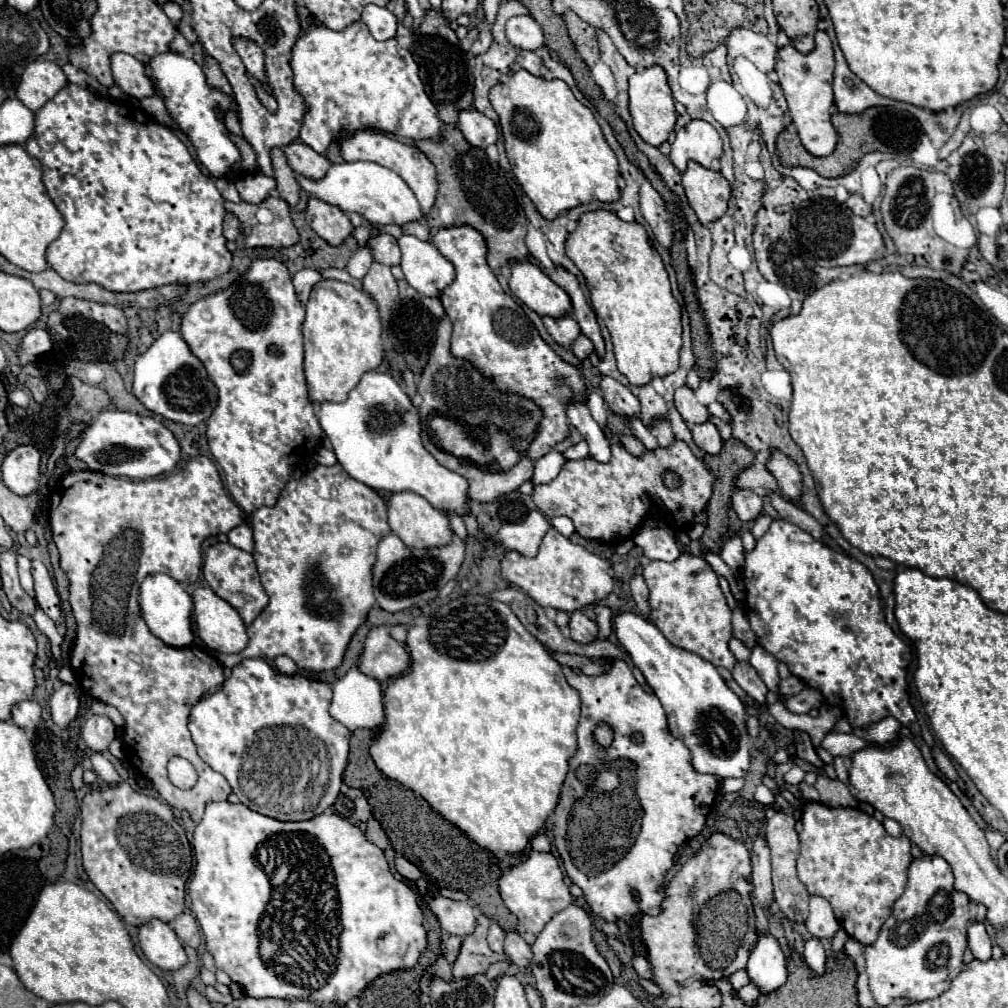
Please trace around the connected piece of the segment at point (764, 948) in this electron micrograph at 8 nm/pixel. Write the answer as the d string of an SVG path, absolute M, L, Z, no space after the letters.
M757 933L757 943L751 949L747 973L761 993L771 993L787 981L785 955L779 941L771 933Z

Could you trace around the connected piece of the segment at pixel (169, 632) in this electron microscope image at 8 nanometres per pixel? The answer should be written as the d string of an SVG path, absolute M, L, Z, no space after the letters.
M167 573L149 575L139 587L139 607L141 617L145 619L149 631L159 637L165 645L171 647L187 647L193 643L193 625L191 625L191 611L193 603L181 583L177 583Z

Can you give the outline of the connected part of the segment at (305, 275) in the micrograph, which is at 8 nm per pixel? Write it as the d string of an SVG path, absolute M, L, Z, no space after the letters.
M303 269L303 271L299 271L299 273L293 277L295 291L297 291L297 297L299 297L301 303L307 303L313 285L319 283L321 279L323 279L323 275L321 275L319 271L315 271L315 269Z

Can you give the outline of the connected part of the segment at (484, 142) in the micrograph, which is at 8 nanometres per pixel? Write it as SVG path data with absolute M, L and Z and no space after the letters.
M475 109L459 113L457 127L465 135L465 139L477 149L487 149L489 145L497 143L497 137L499 137L495 123Z

